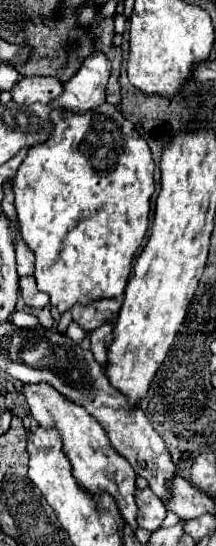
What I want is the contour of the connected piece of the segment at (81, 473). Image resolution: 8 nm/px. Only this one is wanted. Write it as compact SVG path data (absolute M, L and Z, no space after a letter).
M23 384L23 396L25 396L25 402L29 406L31 416L43 428L57 428L61 432L63 452L71 460L73 476L77 478L77 482L89 492L105 490L105 492L113 494L123 520L129 522L133 528L137 528L137 522L135 522L137 506L135 506L135 496L133 496L133 492L135 492L135 472L129 466L129 462L125 462L125 458L121 458L113 450L103 426L83 406L77 406L75 402L69 402L67 398L61 398L61 394L57 390L53 390L53 386Z

